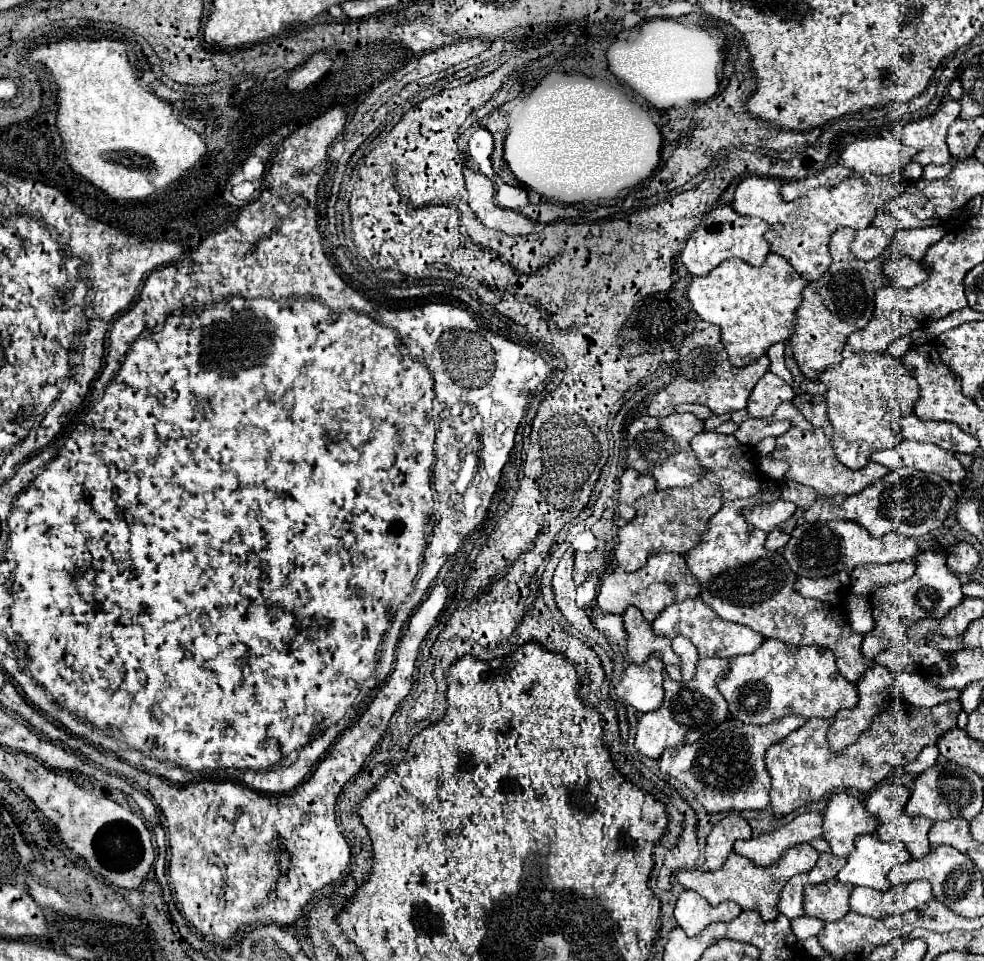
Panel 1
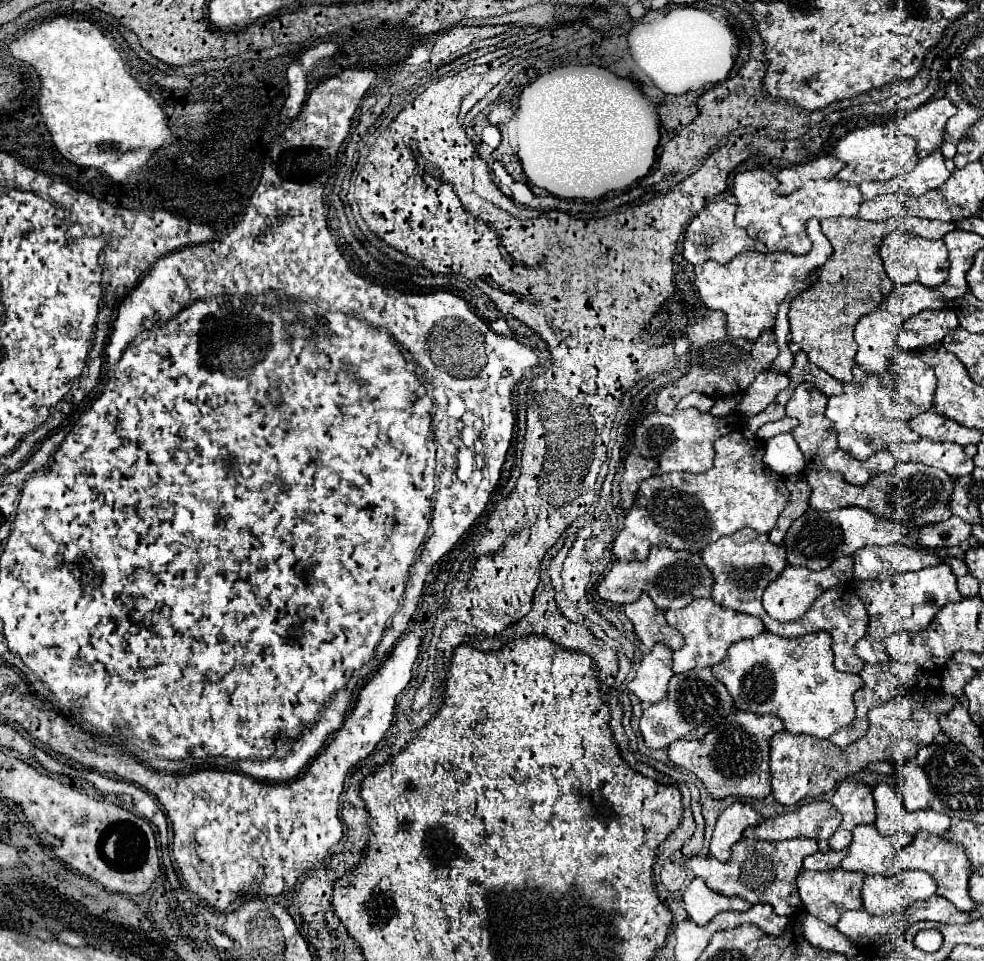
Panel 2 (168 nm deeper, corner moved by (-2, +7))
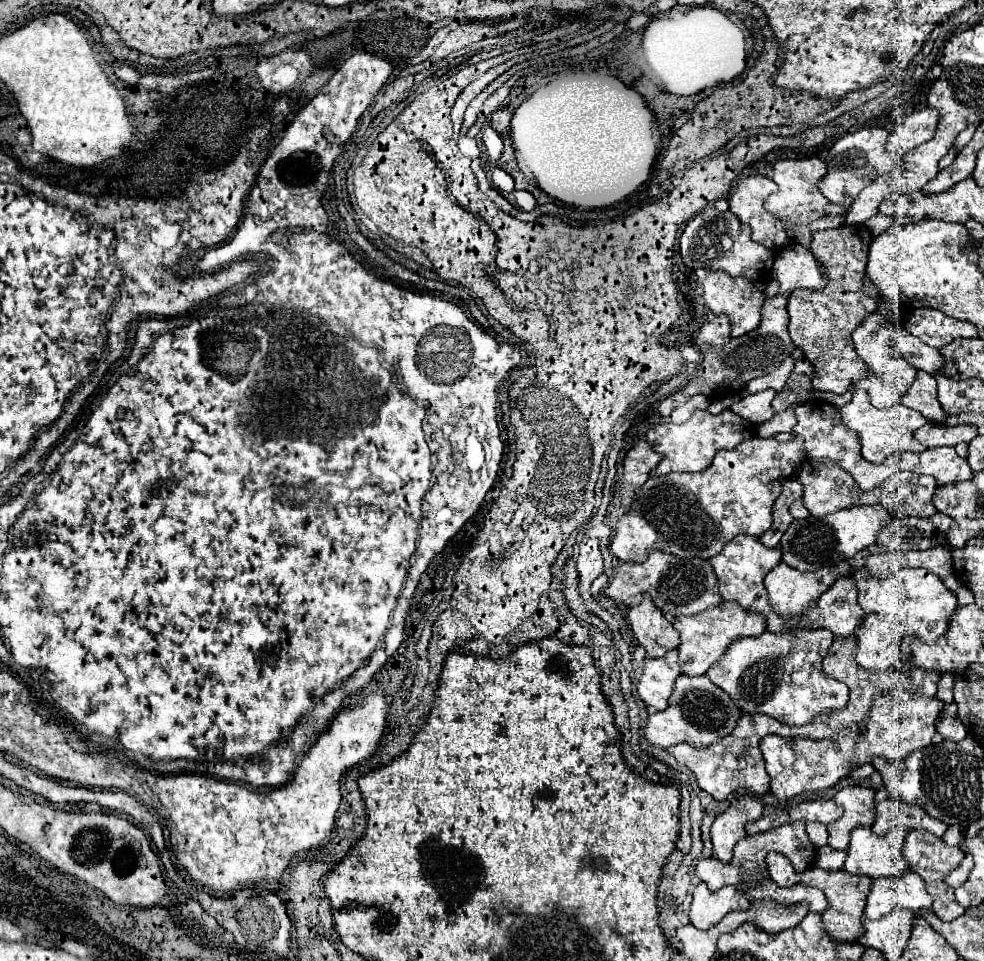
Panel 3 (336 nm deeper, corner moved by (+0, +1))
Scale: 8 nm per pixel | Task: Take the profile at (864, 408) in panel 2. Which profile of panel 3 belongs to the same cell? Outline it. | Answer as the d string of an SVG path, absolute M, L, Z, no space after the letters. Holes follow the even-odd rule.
M861 389L853 391L853 399L841 407L841 419L847 427L855 429L859 433L861 439L861 455L871 461L871 463L881 463L885 457L889 457L895 451L925 451L927 447L921 445L919 441L915 441L913 431L919 429L921 425L925 425L927 421L923 419L921 413L907 409L905 405L895 405L889 409L875 409L869 403L869 397L863 395Z

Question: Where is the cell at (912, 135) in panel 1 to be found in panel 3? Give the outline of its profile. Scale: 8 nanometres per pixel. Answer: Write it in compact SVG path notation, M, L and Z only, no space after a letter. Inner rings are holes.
M921 109L911 113L903 119L901 125L895 127L895 131L889 137L889 145L893 145L893 151L899 157L905 157L911 149L919 147L921 143L933 137L937 121L939 113L935 109Z

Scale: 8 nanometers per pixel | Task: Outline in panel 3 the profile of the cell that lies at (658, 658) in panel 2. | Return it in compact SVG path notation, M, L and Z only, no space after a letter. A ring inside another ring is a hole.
M677 649L667 651L661 659L647 659L645 661L645 673L639 681L639 697L645 701L645 705L659 709L667 709L667 699L673 691L675 679L681 675L679 671L679 659Z

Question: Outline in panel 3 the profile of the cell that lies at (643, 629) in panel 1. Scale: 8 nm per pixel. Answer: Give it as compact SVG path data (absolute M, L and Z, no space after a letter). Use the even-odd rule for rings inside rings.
M649 595L629 611L629 623L637 641L647 651L647 657L663 657L679 645L679 633L655 607Z

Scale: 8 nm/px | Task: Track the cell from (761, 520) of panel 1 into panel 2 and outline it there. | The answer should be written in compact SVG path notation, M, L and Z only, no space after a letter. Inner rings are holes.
M733 431L721 437L713 449L715 465L705 473L653 475L639 483L623 531L613 543L613 551L621 561L643 561L649 555L649 547L655 545L701 551L705 545L723 535L731 535L741 527L751 527L757 533L769 533L775 527L779 513L789 501L789 491L781 475L763 463L765 443L761 439L745 439L741 433ZM675 491L687 495L675 495Z

